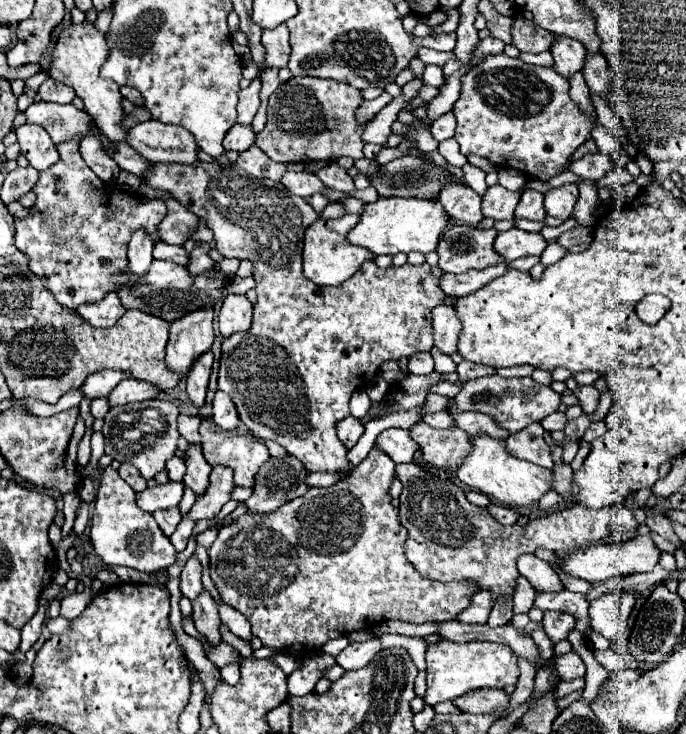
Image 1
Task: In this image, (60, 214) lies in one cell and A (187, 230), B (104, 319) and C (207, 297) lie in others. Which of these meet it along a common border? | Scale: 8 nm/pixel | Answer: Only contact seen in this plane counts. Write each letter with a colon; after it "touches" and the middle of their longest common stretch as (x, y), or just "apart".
A: touches (162, 219)
B: touches (96, 301)
C: touches (129, 284)

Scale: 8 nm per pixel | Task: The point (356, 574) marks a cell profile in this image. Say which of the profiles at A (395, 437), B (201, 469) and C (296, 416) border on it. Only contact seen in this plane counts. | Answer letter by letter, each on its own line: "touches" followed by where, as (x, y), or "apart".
A: touches (385, 453)
B: apart
C: touches (348, 475)

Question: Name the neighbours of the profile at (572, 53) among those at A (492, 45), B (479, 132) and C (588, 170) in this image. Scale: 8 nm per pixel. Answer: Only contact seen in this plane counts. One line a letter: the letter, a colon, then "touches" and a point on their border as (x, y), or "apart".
A: apart
B: touches (559, 73)
C: apart

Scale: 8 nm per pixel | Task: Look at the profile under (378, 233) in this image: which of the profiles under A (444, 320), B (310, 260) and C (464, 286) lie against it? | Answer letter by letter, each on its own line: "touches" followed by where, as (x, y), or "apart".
A: apart
B: touches (355, 244)
C: apart

